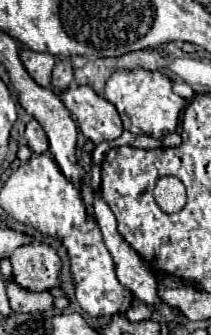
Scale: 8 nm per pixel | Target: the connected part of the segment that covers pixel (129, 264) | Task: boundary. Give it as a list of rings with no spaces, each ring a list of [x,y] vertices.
[[[94,191],[94,213],[96,223],[104,235],[104,243],[116,263],[118,281],[140,301],[146,305],[158,305],[160,299],[156,295],[156,277],[150,273],[146,263],[134,253],[134,249],[120,237],[116,231],[116,217],[112,209],[102,199],[102,191]]]

